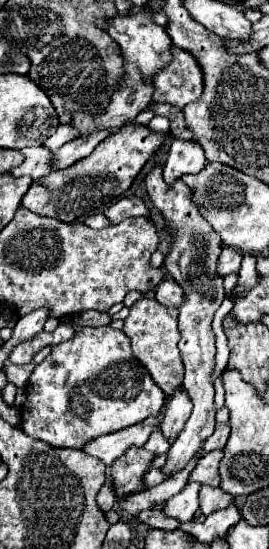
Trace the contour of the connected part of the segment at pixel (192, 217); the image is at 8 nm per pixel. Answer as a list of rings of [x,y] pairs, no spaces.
[[[155,165],[147,177],[145,177],[145,187],[155,203],[155,207],[163,213],[167,219],[167,225],[171,227],[175,241],[171,253],[165,257],[165,267],[173,275],[173,279],[185,289],[187,301],[185,305],[179,307],[179,351],[183,357],[185,365],[185,381],[183,387],[189,393],[189,399],[193,403],[193,413],[181,431],[181,435],[175,439],[167,453],[167,463],[161,467],[163,475],[171,479],[179,471],[187,467],[187,463],[193,459],[201,443],[215,431],[215,403],[213,403],[213,383],[211,375],[215,369],[215,335],[211,331],[211,321],[215,311],[225,299],[223,291],[223,279],[217,275],[217,257],[221,251],[221,239],[219,235],[211,229],[211,225],[201,217],[199,207],[191,201],[191,189],[183,181],[175,181],[171,187],[163,181],[163,169]]]

